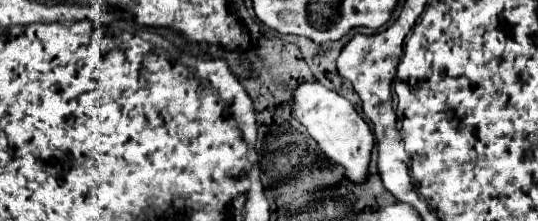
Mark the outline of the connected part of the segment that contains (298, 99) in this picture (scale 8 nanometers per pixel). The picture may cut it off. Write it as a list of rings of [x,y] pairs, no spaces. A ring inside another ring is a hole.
[[[300,83],[292,93],[292,117],[300,121],[308,133],[318,141],[326,157],[342,165],[352,183],[366,183],[366,171],[370,163],[370,151],[374,147],[374,135],[366,121],[356,113],[352,103],[342,95],[326,89],[322,83]]]

